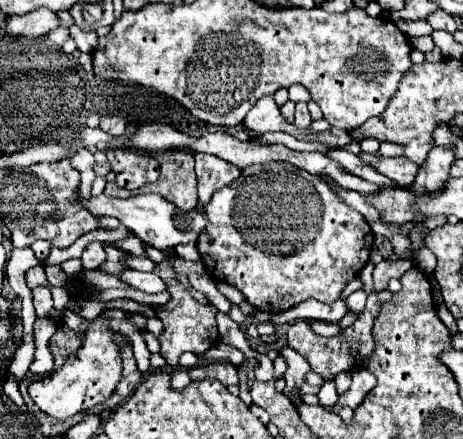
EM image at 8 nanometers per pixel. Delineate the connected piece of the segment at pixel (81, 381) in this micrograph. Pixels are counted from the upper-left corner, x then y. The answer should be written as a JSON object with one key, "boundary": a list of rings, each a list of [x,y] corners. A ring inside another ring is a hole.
{"boundary":[[[97,317],[91,321],[80,348],[65,359],[63,367],[57,369],[57,375],[59,379],[51,379],[53,385],[49,385],[53,391],[47,389],[47,375],[39,381],[33,381],[27,389],[35,405],[55,419],[69,419],[83,409],[91,409],[93,405],[103,403],[115,391],[117,383],[121,381],[121,357],[119,345],[113,343],[113,335],[107,329],[107,319]],[[59,387],[65,387],[65,391],[59,391]]]}

